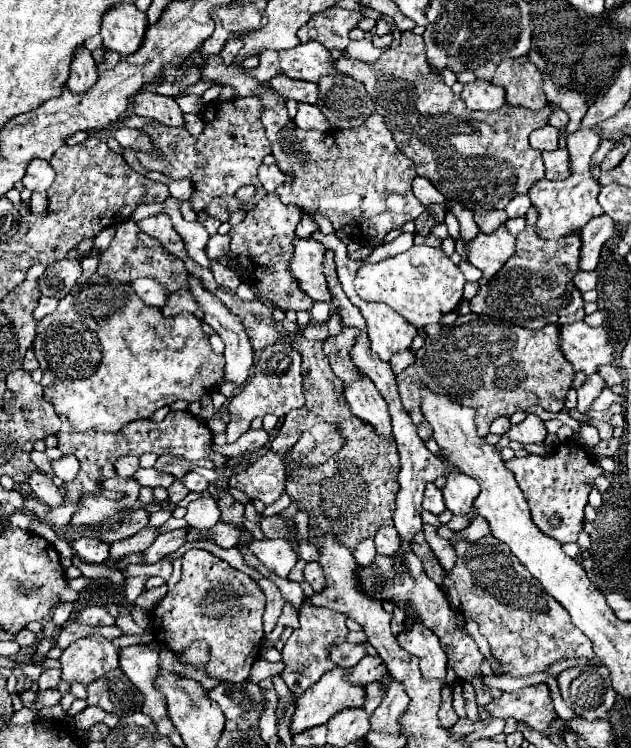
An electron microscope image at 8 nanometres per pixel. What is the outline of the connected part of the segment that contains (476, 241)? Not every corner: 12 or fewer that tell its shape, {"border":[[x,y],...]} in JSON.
{"border":[[500,227],[468,243],[468,261],[494,277],[512,255],[514,237]]}

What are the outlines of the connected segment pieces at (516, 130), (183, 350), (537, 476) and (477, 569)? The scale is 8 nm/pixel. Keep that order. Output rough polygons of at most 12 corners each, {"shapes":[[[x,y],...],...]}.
{"shapes":[[[422,35],[360,79],[416,173],[472,211],[504,209],[544,177],[540,111],[472,111]],[[82,275],[38,323],[44,399],[118,431],[224,377],[196,315]],[[580,445],[512,457],[536,527],[562,545],[584,527],[602,469]],[[488,535],[456,541],[460,613],[528,677],[594,657],[538,579]]]}

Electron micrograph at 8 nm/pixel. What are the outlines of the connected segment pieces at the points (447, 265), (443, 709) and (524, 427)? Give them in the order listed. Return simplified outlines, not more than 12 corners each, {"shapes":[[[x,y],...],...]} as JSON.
{"shapes":[[[442,247],[362,263],[354,287],[422,329],[462,301]],[[442,689],[440,723],[450,729],[458,715],[452,709],[452,689]],[[536,415],[508,431],[512,441],[544,443],[548,431]]]}

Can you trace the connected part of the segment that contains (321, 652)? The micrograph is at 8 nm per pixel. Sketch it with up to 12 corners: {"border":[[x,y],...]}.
{"border":[[304,603],[282,649],[284,683],[302,695],[336,665],[346,617]]}

